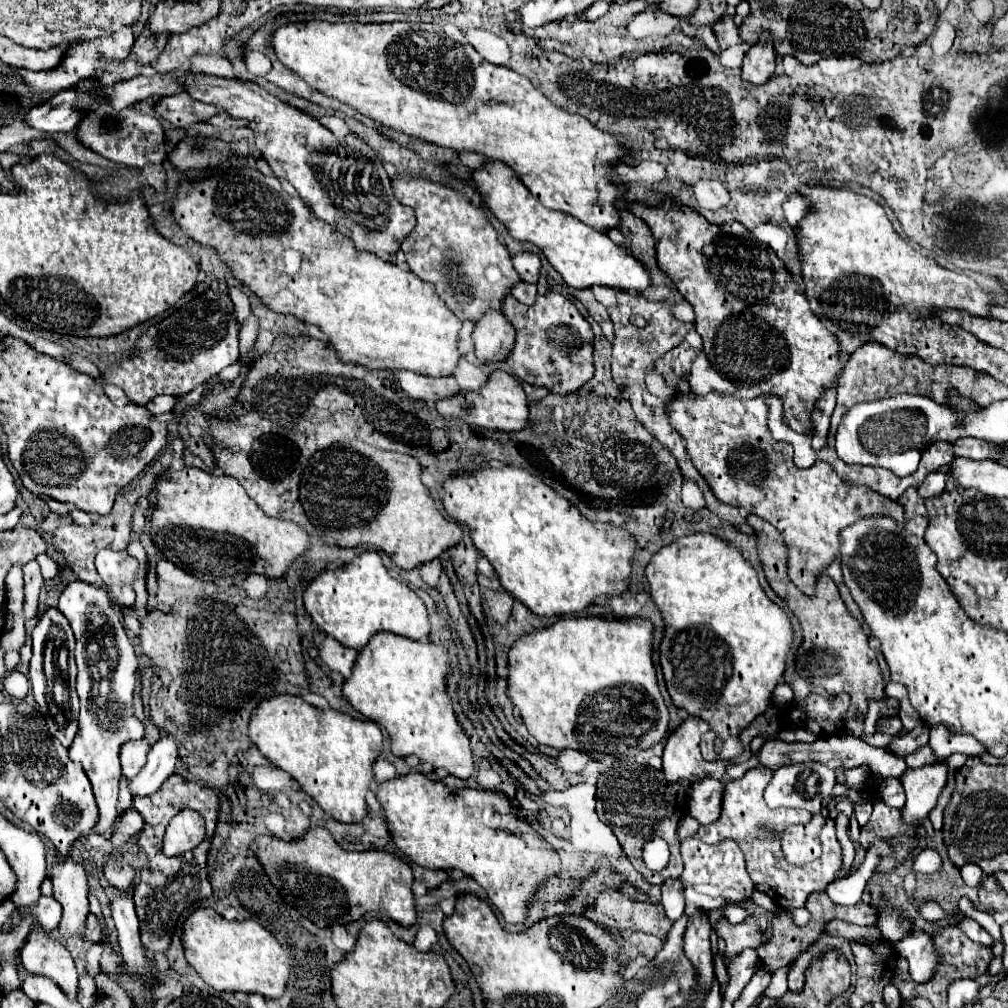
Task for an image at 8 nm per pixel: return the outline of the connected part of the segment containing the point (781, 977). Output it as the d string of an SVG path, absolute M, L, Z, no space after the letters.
M788 968L776 970L774 976L772 976L770 986L768 986L766 992L764 992L764 996L768 996L768 998L782 998L782 996L788 992L788 986L786 986L786 974L788 974Z

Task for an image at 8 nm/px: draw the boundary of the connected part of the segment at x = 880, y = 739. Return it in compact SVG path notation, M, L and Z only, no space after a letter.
M876 732L876 734L872 734L872 736L862 736L864 742L872 744L872 746L878 746L878 748L886 748L894 738L895 737L882 734L882 732Z

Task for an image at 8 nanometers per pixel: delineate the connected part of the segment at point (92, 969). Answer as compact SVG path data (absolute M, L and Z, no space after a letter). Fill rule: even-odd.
M101 942L94 943L86 956L87 973L95 977L99 973L99 960L103 952L103 944Z

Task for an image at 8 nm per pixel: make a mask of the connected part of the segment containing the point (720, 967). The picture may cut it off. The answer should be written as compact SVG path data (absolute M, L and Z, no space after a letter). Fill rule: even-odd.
M718 952L714 954L714 972L716 972L716 980L720 984L720 996L724 996L724 990L728 986L728 970L726 970L722 954L718 954Z

